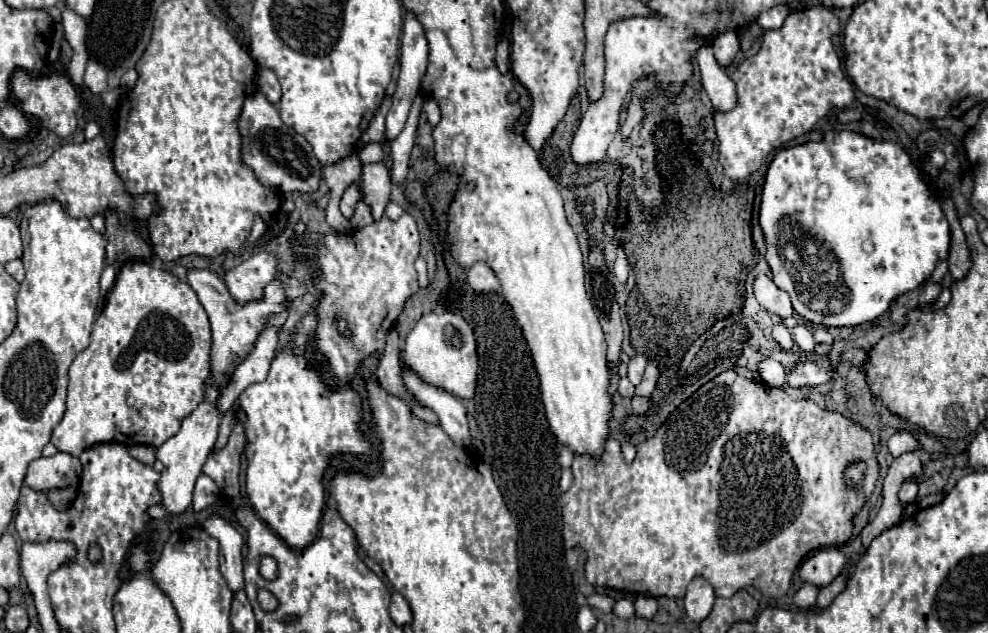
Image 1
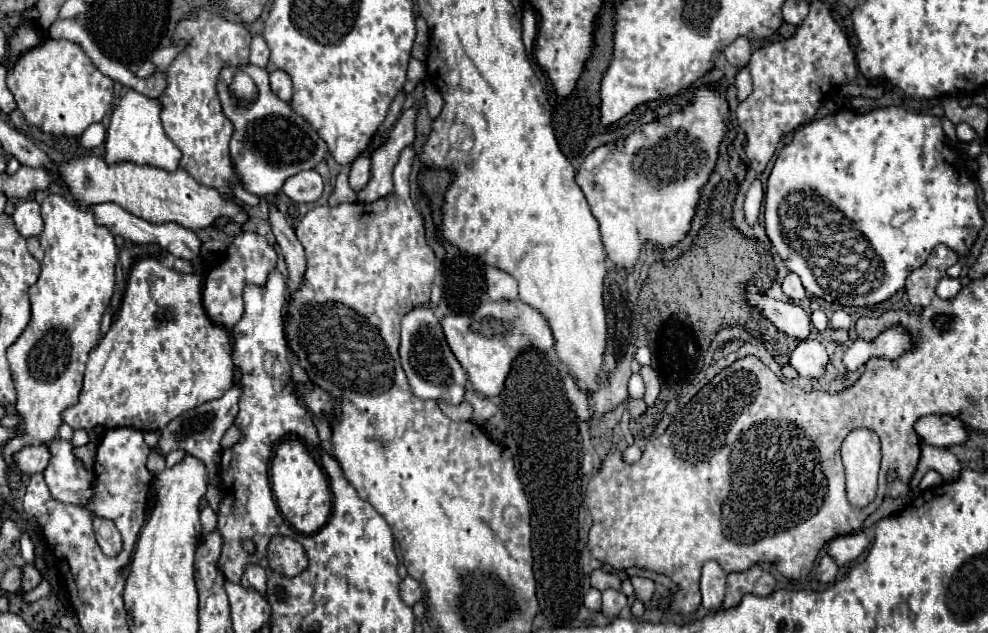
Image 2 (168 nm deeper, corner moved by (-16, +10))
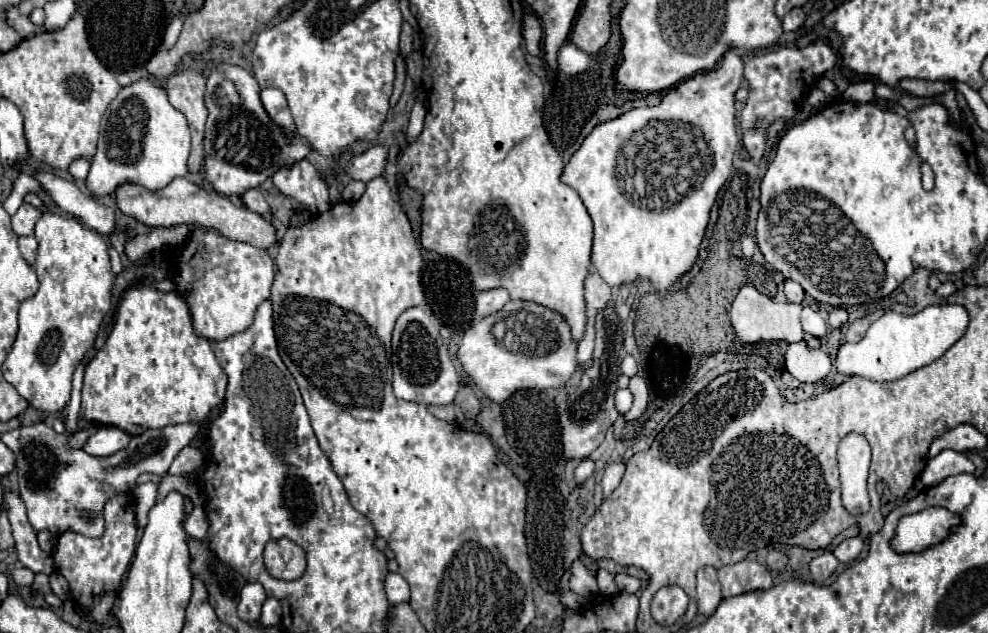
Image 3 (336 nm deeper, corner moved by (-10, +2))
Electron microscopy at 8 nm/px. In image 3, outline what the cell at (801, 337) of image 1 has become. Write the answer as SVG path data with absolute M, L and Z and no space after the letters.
M806 306L802 310L802 328L804 328L806 334L812 334L816 338L826 336L826 322L824 322L824 318L818 312L814 312L810 306Z

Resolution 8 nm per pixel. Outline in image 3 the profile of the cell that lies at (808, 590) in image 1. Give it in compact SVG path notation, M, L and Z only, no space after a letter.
M824 552L824 554L820 554L818 558L814 558L814 560L810 562L812 580L814 580L816 584L824 584L824 582L834 574L836 568L838 568L836 556L834 556L832 552Z

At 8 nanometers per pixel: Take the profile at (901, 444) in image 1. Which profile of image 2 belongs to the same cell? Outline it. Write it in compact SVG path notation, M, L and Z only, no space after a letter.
M924 416L916 422L914 428L922 442L930 446L948 448L968 440L968 430L958 416Z

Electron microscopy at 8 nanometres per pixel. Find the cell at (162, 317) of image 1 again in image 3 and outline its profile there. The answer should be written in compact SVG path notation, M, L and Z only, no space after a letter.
M132 286L126 290L120 302L112 334L86 364L80 418L100 426L122 428L132 436L180 422L204 422L208 414L224 400L226 384L228 378L220 368L210 342L200 338L192 328L186 300L178 292Z

